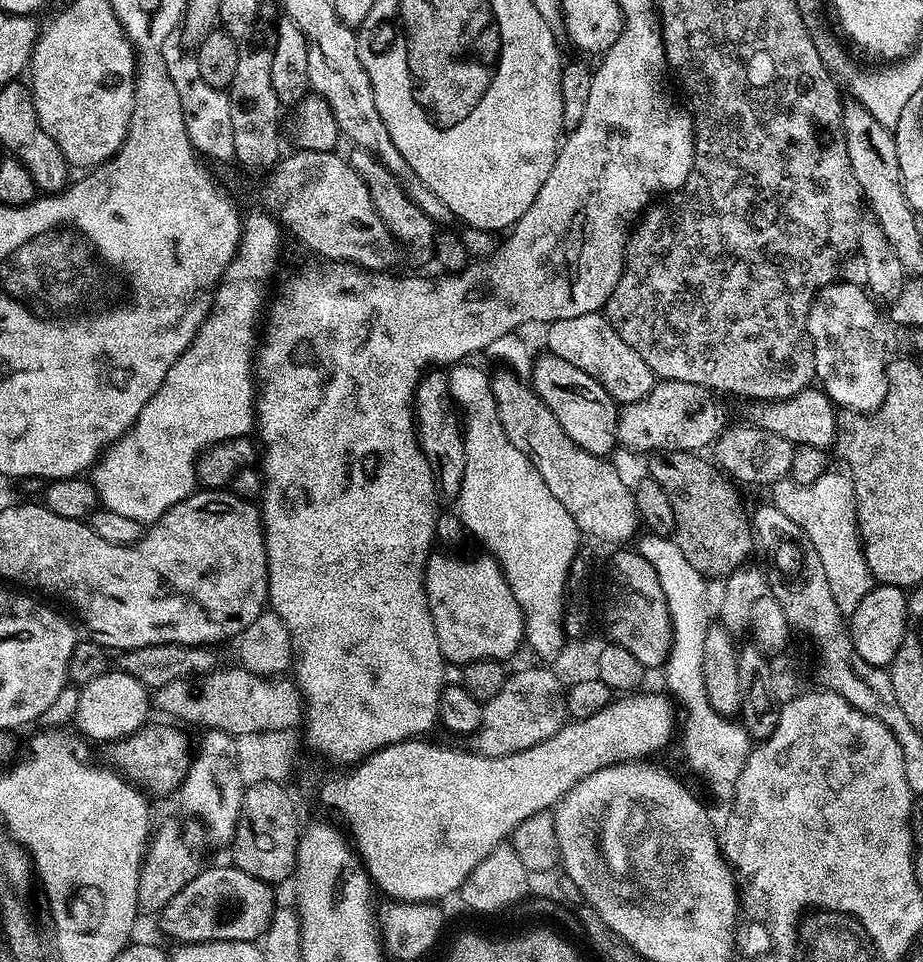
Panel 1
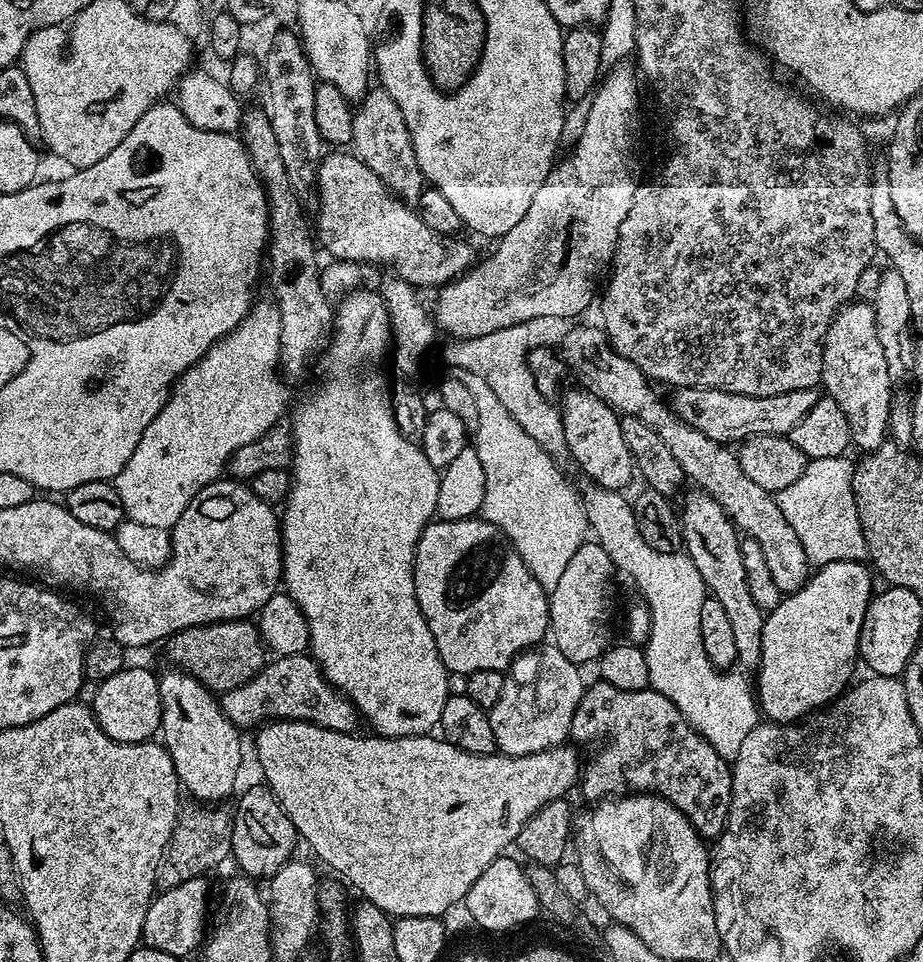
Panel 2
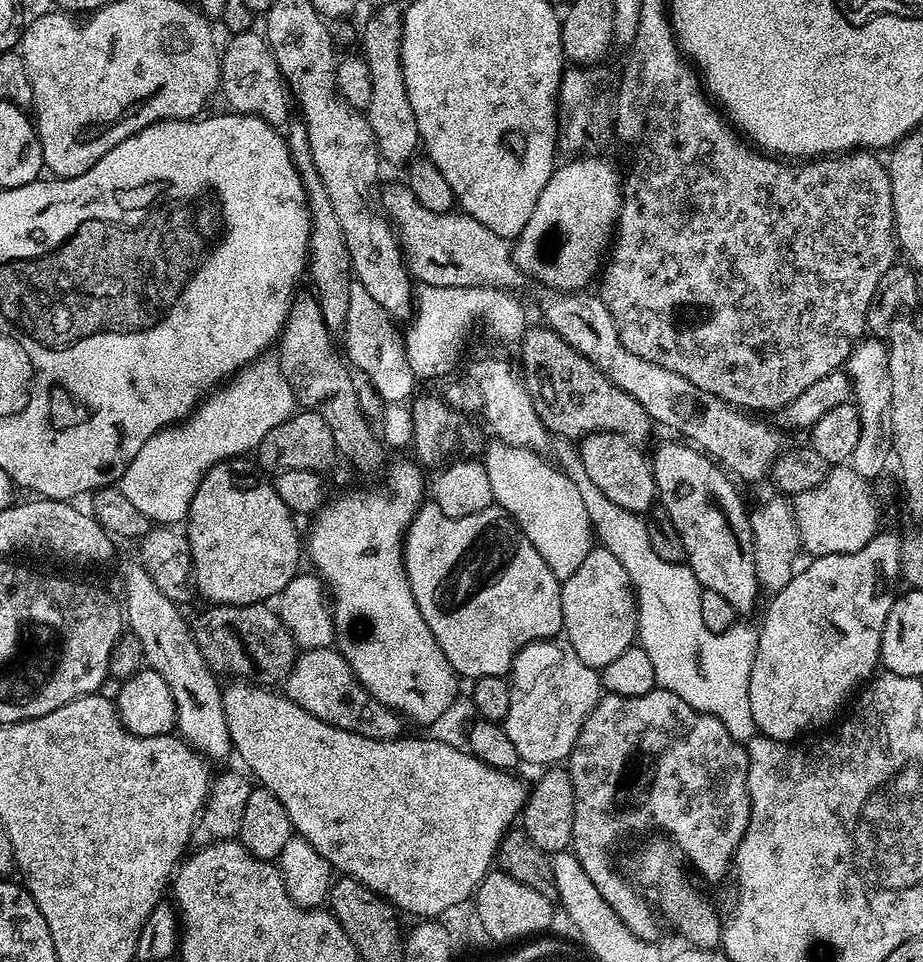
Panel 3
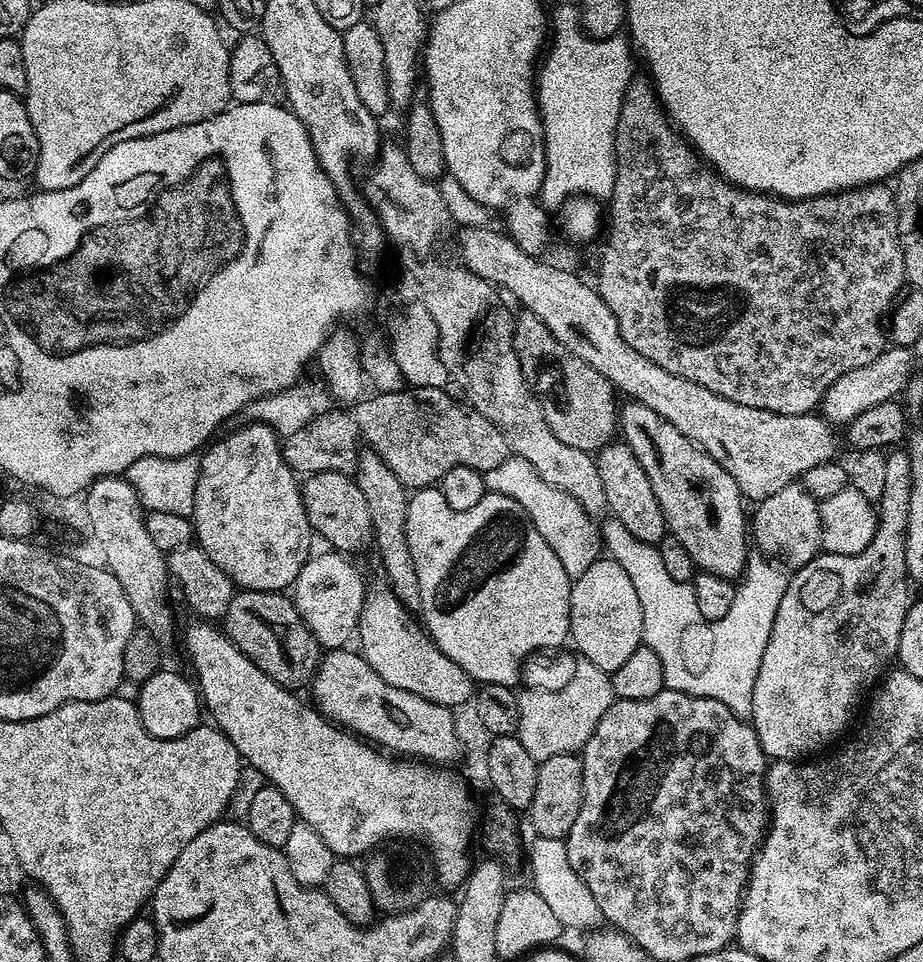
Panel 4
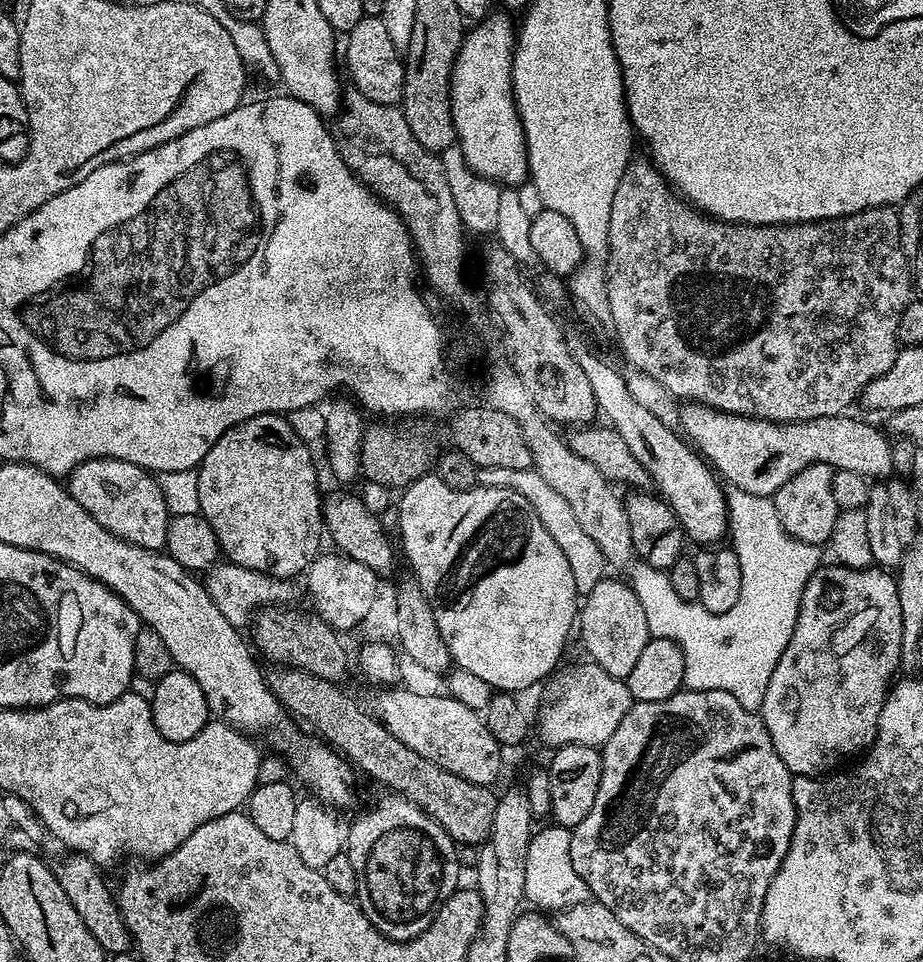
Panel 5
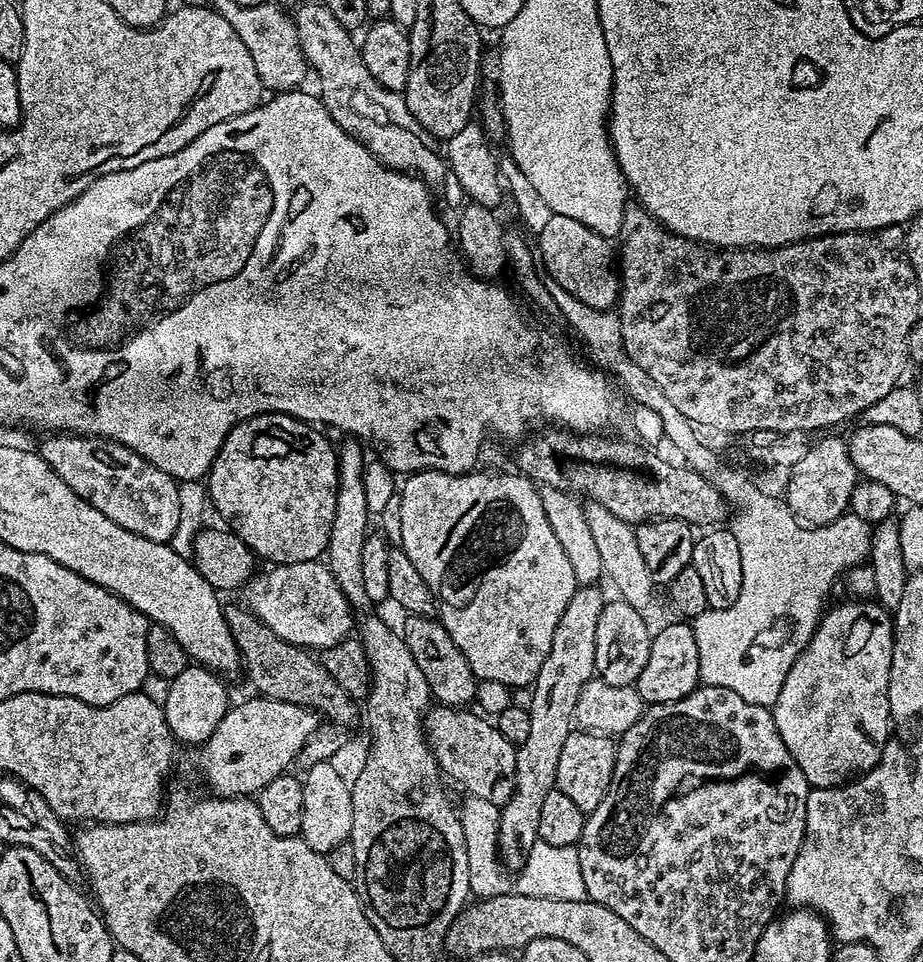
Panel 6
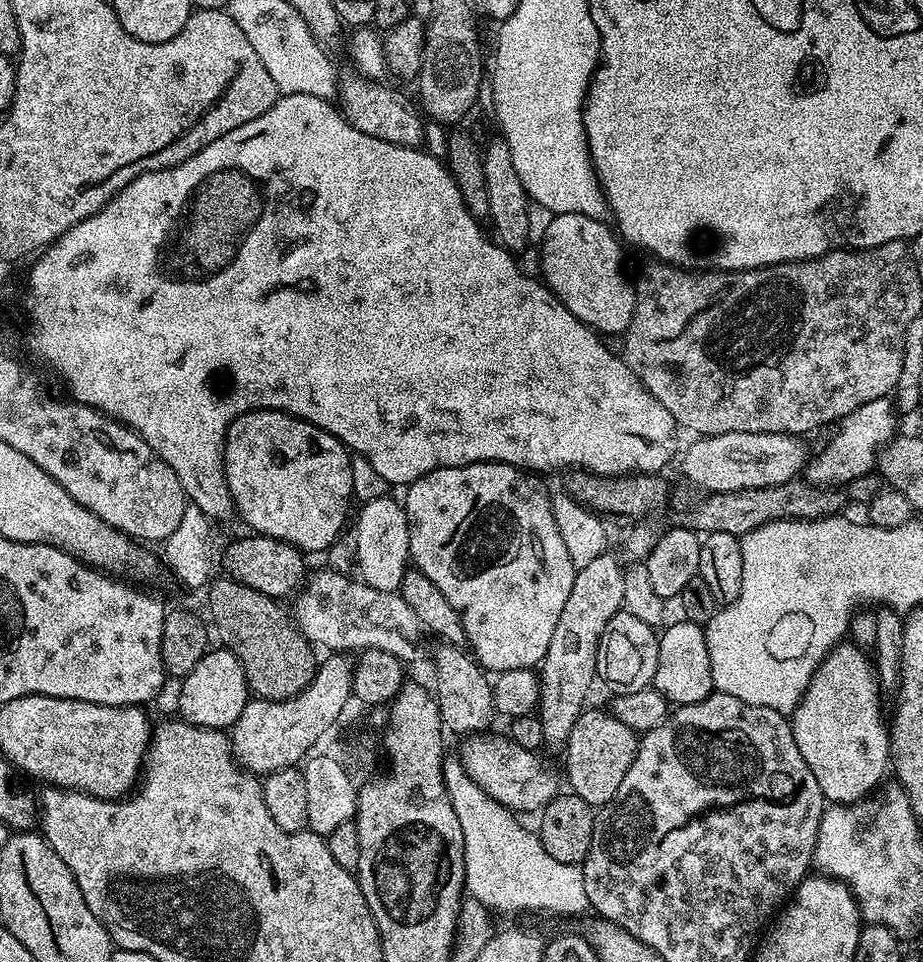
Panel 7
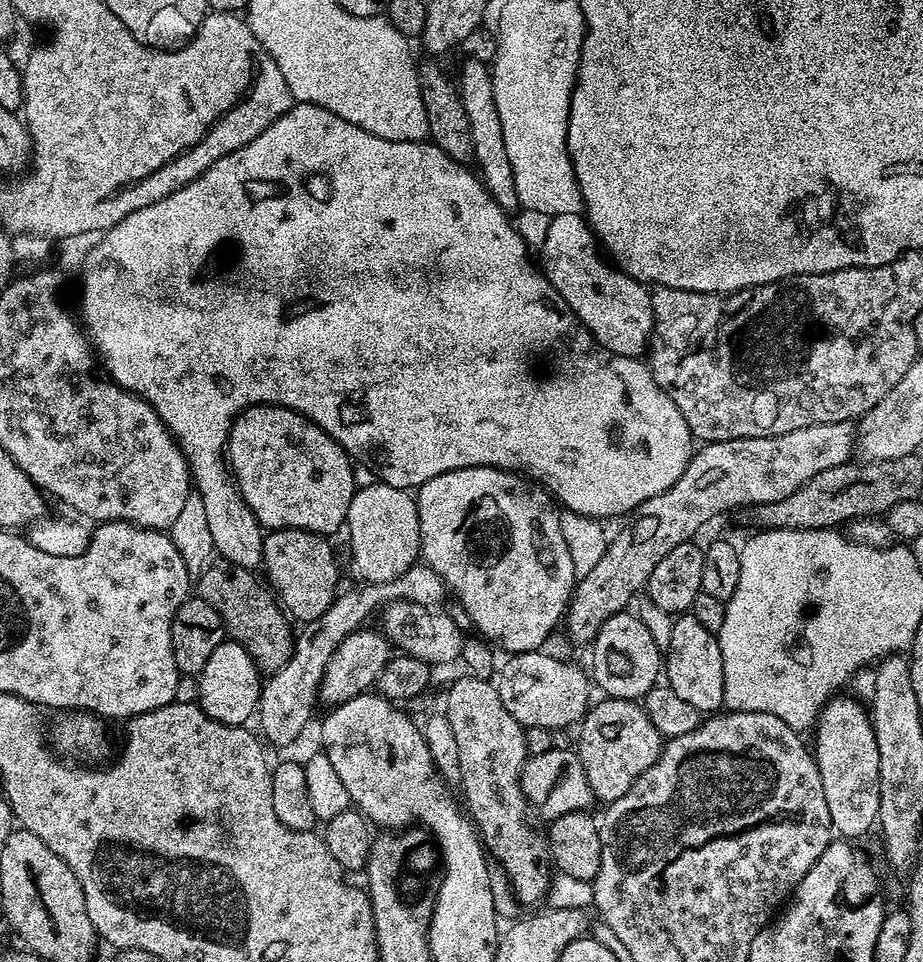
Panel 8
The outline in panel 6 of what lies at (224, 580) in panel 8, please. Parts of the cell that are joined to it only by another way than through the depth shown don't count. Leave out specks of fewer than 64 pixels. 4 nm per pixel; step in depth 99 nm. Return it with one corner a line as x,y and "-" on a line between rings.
243,606
225,607
224,617
230,626
236,648
240,651
243,675
248,675
249,682
260,691
257,693
263,699
311,708
330,724
352,724
357,705
346,694
346,690
342,690
342,686
330,678
326,666
322,666
322,662
309,649
299,648
297,644
278,638
270,626
266,626

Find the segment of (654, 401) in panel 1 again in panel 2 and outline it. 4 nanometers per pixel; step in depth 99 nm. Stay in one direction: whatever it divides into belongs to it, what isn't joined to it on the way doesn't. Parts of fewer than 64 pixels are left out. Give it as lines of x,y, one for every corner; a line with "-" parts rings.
677,388
671,394
670,407
681,420
694,426
694,430
702,430
702,434
714,438
717,444
727,445
732,440
743,442
749,436
788,436
821,398
816,388
786,390
786,394
769,396
734,394
713,388

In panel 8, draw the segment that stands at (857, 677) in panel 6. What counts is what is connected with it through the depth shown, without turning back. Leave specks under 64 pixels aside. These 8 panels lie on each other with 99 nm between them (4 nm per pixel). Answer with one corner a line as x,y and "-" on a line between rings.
837,694
820,709
814,725
815,732
814,755
818,774
822,774
822,791
826,794
832,827
841,837
855,840
854,838
875,827
879,812
878,742
874,742
869,709
851,694

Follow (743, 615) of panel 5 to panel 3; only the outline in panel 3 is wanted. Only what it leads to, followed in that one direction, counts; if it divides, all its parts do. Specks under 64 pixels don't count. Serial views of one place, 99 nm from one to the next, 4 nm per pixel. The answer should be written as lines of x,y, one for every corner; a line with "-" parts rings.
557,439
555,459
559,467
578,486
586,514
590,514
595,539
610,550
626,568
635,591
636,630
639,647
646,650
659,687
670,690
690,702
694,710
718,718
735,740
747,742
757,735
754,714
750,714
750,666
756,653
757,629
737,622
724,632
712,632
702,622
702,610
698,606
700,583
687,563
665,562
654,554
650,546
647,523
637,513
622,510
586,474
582,466
579,447
573,441

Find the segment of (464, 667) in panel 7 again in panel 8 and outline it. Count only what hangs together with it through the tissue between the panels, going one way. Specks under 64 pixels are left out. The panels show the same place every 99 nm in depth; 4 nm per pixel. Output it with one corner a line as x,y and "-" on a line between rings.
463,675
449,686
448,697
444,700
450,730
454,730
458,745
463,807
487,855
500,863
499,871
506,877
513,897
521,905
536,904
539,900
541,903
548,895
550,864
541,833
539,836
528,821
530,805
520,789
520,771
529,757
524,728
511,716
510,710
502,706
502,698
498,698
498,690
491,679

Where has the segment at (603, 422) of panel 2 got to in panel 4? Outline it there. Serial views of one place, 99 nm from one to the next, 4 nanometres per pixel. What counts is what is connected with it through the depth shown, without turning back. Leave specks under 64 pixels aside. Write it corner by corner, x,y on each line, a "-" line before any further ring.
623,442
607,444
595,453
594,459
598,475
602,478
602,488
606,490
607,511
642,542
659,545
668,532
668,523
662,514
662,506
658,506
658,498
654,498
650,478
646,478
646,470
642,470
642,462
634,458
628,445

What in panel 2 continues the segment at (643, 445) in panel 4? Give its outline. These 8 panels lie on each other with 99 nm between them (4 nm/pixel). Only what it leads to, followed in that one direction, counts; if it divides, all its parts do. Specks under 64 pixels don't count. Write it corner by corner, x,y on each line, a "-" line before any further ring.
703,490
692,491
694,492
684,500
684,508
682,504
683,551
694,562
698,574
702,574
705,589
718,602
722,602
722,610
726,610
726,615
730,618
739,667
744,670
759,669
762,658
762,626
766,612
758,606
758,602
754,602
754,594
750,592
740,549
741,533
714,497

